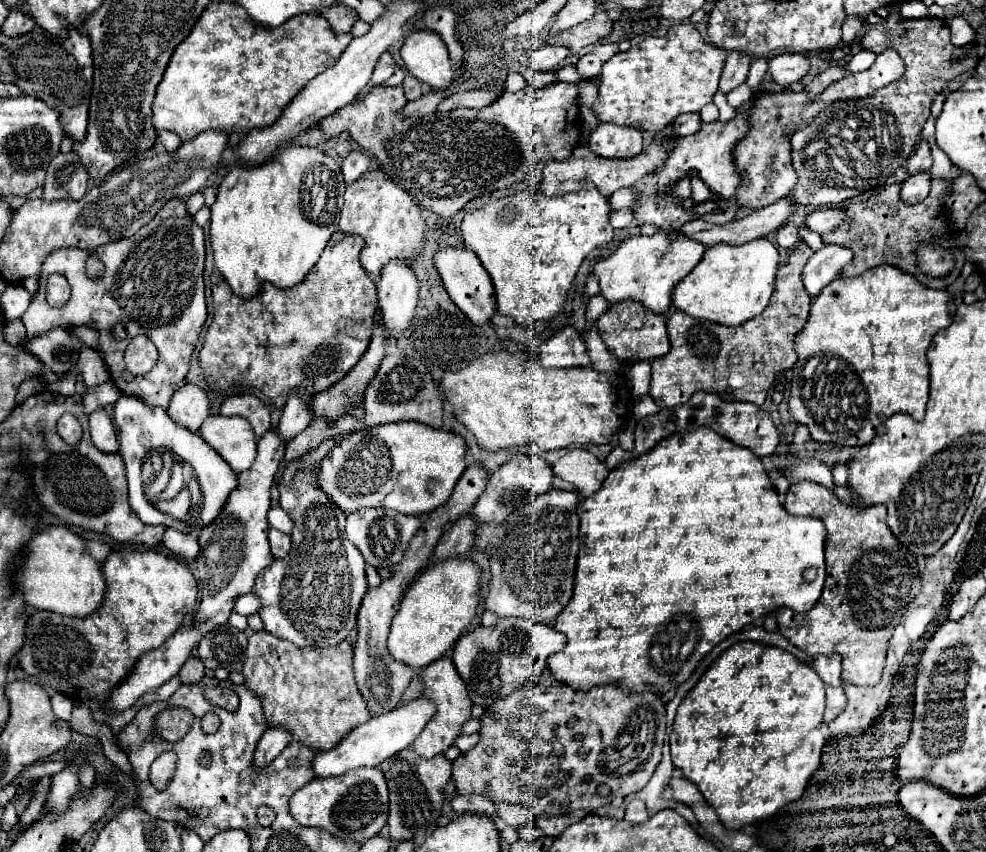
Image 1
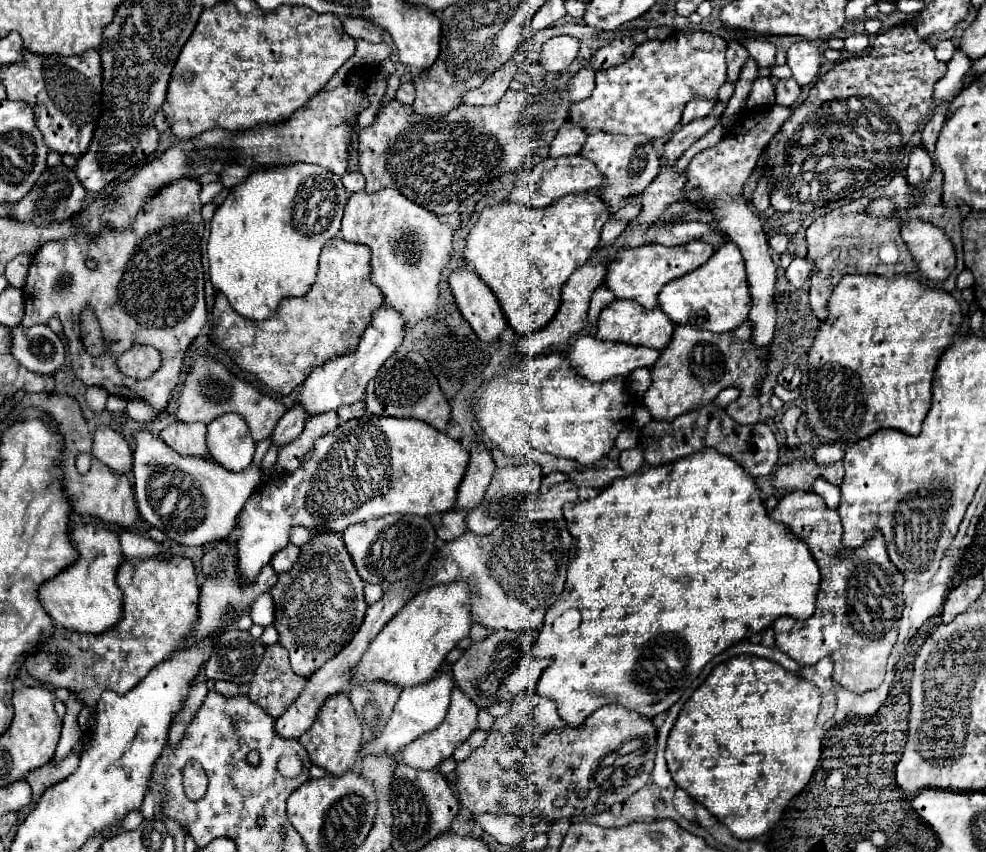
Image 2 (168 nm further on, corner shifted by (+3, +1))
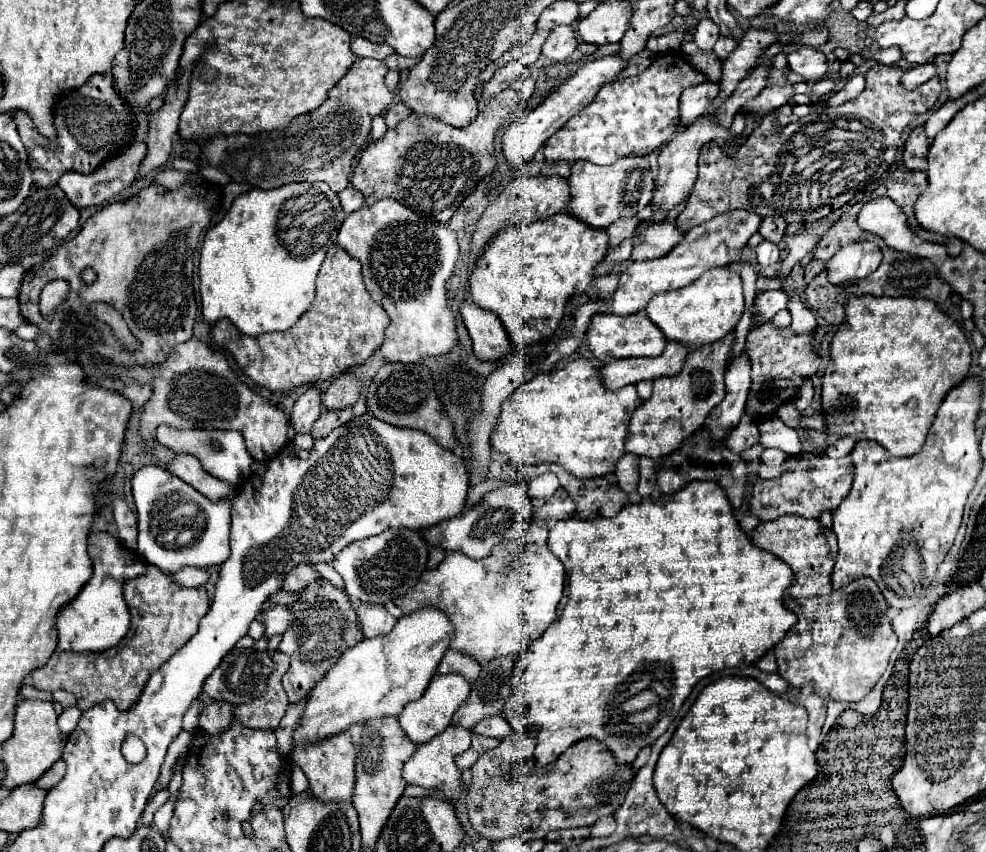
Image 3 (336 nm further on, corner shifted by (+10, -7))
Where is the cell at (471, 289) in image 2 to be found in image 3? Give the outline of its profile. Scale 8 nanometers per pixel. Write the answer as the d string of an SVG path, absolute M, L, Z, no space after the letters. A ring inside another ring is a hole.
M461 300L461 318L473 340L473 350L481 360L499 360L511 352L511 342L497 314L479 308L469 300Z

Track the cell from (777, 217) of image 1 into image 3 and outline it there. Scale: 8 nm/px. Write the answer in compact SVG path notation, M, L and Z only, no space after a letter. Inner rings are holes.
M653 224L645 226L645 230L639 234L637 244L633 248L631 260L649 260L649 258L661 258L663 254L671 252L677 242L681 242L683 234L673 224Z

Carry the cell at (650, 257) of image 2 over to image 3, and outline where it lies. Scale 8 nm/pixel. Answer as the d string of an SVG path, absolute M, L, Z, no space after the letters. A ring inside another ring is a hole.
M735 210L735 212L725 212L715 216L713 220L695 226L689 230L669 254L655 258L655 260L635 260L629 264L629 268L619 274L619 286L611 298L611 312L619 316L629 316L641 312L647 302L665 290L677 290L683 288L691 282L695 282L703 272L717 268L717 266L727 266L735 260L739 260L739 250L745 246L749 236L757 232L761 222L761 216L755 212L745 212L745 210Z

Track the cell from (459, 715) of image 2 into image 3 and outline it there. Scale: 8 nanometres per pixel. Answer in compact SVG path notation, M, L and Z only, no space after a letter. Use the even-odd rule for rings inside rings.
M447 726L437 738L431 738L429 742L417 746L415 754L403 764L403 780L407 784L417 784L423 788L437 788L449 798L457 798L461 794L461 772L455 766L455 756L465 752L471 742L471 730L463 726Z

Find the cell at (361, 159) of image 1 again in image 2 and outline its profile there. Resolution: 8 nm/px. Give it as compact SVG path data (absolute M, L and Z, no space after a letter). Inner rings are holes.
M348 172L348 174L344 174L342 184L348 192L360 192L360 190L364 190L366 182L364 182L364 176L360 172Z

